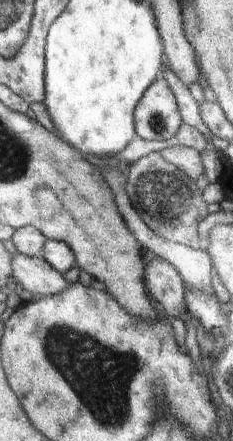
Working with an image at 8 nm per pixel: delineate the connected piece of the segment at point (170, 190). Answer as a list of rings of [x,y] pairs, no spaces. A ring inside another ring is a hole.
[[[151,152],[130,165],[125,188],[131,206],[137,206],[137,214],[155,236],[174,241],[175,244],[187,245],[193,250],[208,249],[210,241],[205,244],[199,238],[199,223],[208,216],[207,204],[195,180],[163,160],[159,152]]]

